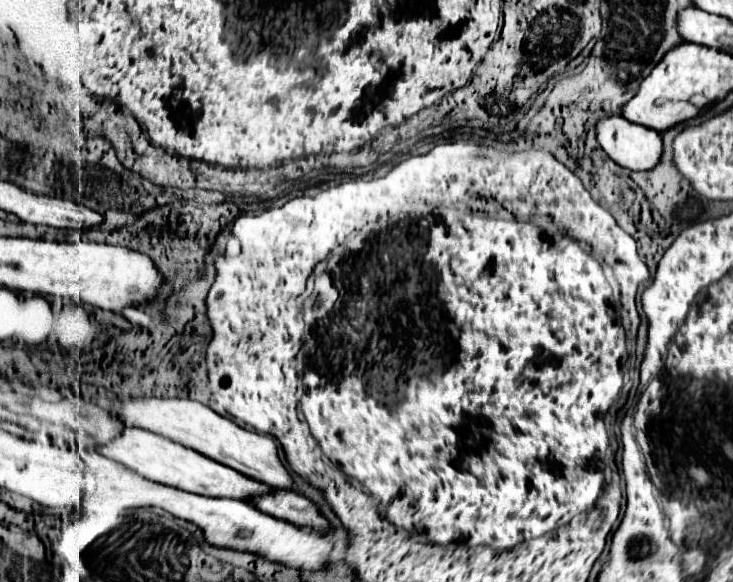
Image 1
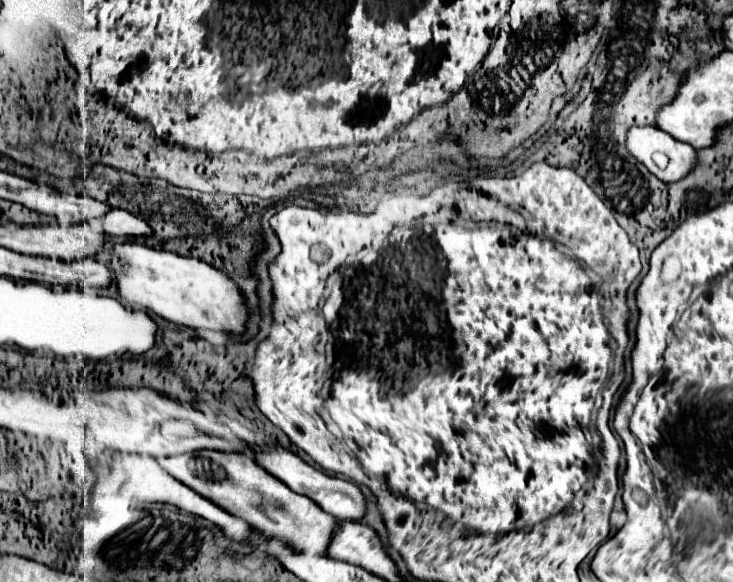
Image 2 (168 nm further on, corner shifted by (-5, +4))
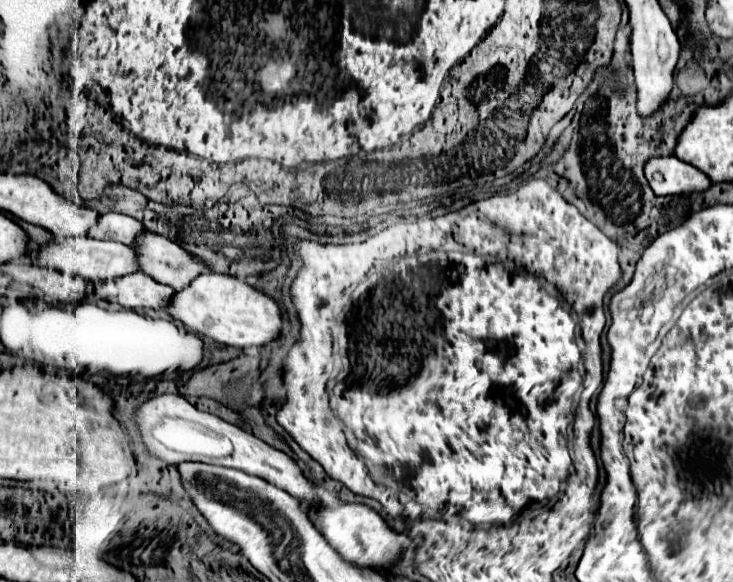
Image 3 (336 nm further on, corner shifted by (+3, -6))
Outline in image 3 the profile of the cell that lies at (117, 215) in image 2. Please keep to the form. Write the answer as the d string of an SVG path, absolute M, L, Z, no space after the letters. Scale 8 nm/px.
M155 233L147 235L135 251L139 251L139 257L143 259L143 273L159 283L171 285L175 291L185 289L195 277L209 269L203 259L191 255L179 243Z

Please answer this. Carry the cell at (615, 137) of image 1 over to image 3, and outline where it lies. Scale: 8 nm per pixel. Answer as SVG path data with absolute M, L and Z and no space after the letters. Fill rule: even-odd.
M655 157L645 165L645 177L651 181L655 195L675 195L675 193L693 193L707 191L711 187L711 179L691 167L689 163L679 161L677 157ZM661 173L663 181L653 181L653 175Z

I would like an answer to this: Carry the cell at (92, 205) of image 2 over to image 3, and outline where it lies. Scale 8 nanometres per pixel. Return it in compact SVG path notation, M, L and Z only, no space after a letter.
M105 213L101 215L99 223L91 229L93 239L103 241L119 241L125 245L135 245L137 239L145 233L145 225L129 215L121 213Z

